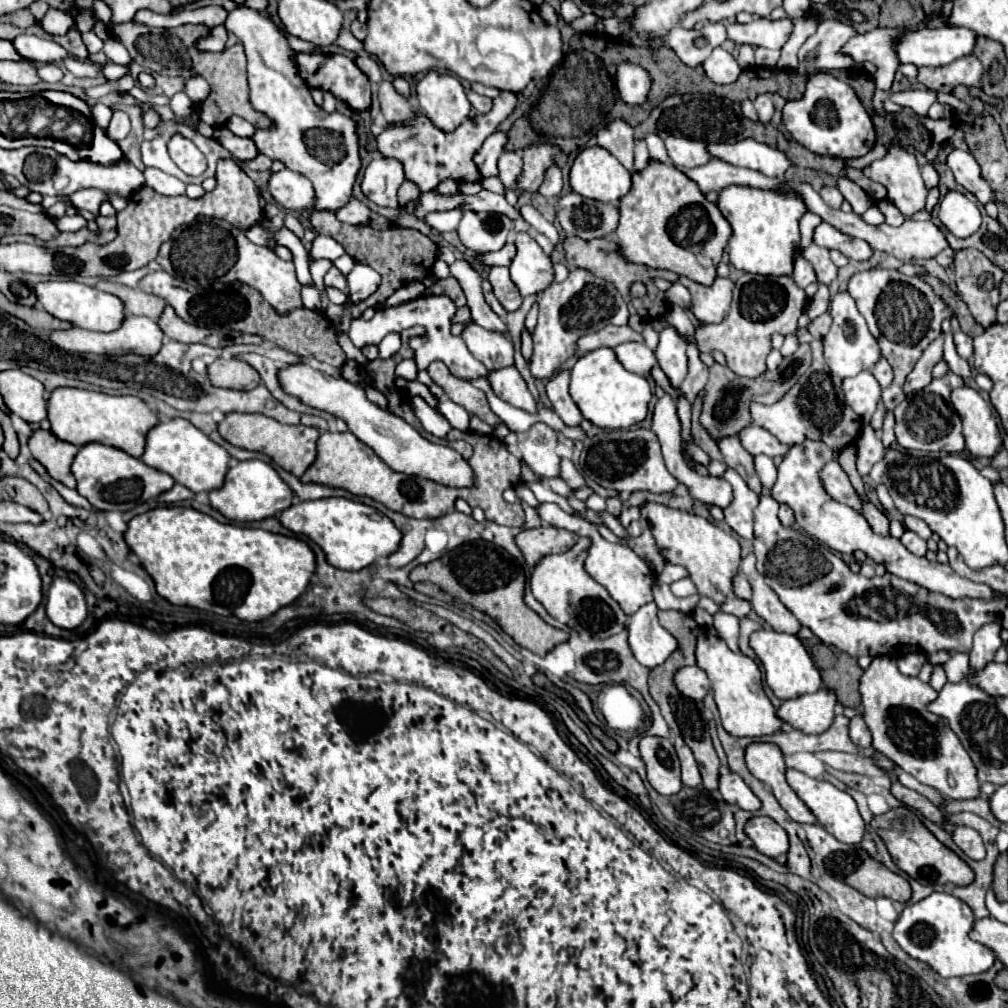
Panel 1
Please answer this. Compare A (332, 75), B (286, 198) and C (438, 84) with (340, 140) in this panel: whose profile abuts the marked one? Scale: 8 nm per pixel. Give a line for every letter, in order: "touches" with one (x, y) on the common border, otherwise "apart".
A: touches (299, 73)
B: touches (307, 179)
C: apart

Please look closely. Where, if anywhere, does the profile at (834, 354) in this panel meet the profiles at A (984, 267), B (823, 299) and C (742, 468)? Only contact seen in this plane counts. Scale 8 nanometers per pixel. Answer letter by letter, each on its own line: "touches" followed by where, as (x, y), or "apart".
A: apart
B: touches (829, 302)
C: apart

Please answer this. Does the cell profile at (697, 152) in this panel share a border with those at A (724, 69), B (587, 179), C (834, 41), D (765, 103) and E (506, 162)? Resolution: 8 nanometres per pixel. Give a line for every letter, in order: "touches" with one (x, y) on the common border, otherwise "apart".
A: apart
B: apart
C: apart
D: apart
E: apart

